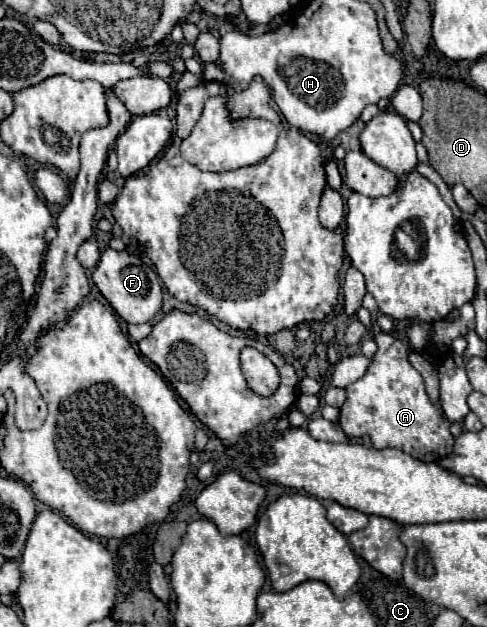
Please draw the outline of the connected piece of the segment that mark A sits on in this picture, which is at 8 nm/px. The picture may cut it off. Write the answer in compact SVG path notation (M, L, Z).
M379 332L375 336L375 342L377 342L377 354L373 356L373 362L371 362L367 374L345 388L347 402L341 408L341 418L339 418L341 428L345 430L345 434L349 438L369 436L373 448L377 448L377 450L397 448L397 450L403 450L403 452L407 452L409 456L413 456L421 462L437 462L439 458L447 456L453 450L453 444L455 444L455 438L449 432L451 422L443 414L441 402L429 400L427 390L425 390L425 382L423 382L421 374L409 364L407 346L401 340L397 340L391 334Z

